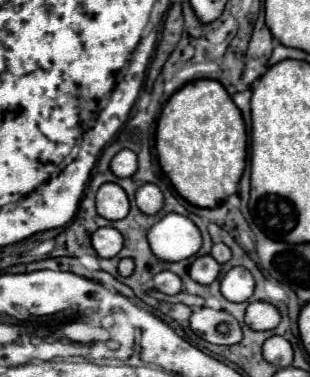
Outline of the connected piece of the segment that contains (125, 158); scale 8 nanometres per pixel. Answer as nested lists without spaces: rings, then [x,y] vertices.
[[[122,149],[114,155],[112,163],[110,163],[110,169],[116,177],[132,177],[138,169],[138,159],[136,159],[136,153],[130,151],[130,149]]]

